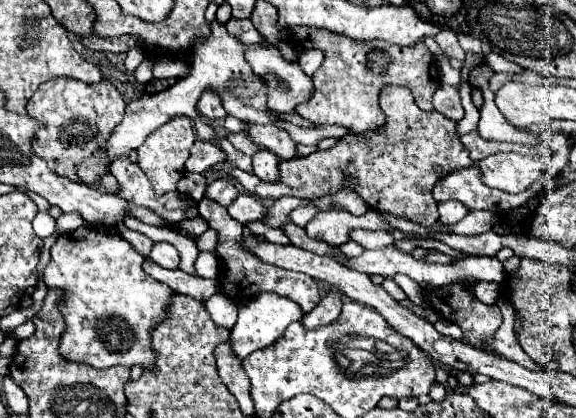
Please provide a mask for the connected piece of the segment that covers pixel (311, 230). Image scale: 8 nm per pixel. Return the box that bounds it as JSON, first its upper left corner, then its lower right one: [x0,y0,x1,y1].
[306,211,412,245]

